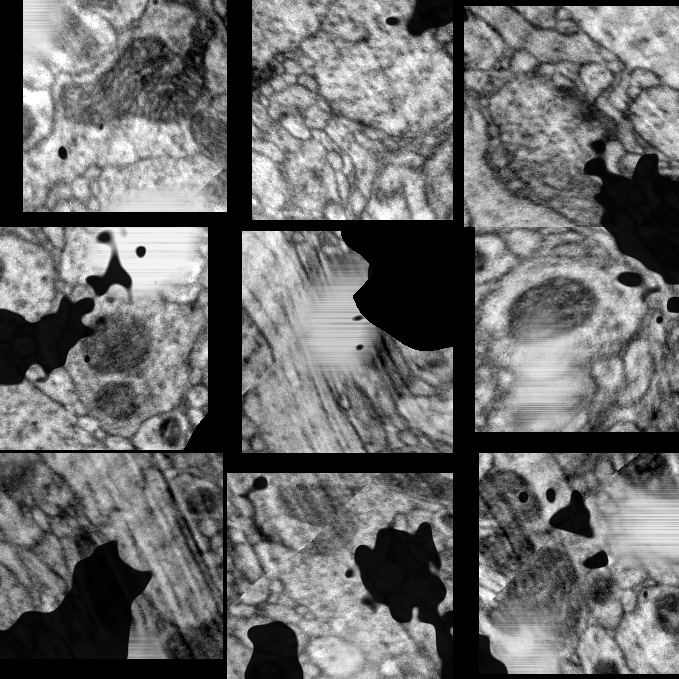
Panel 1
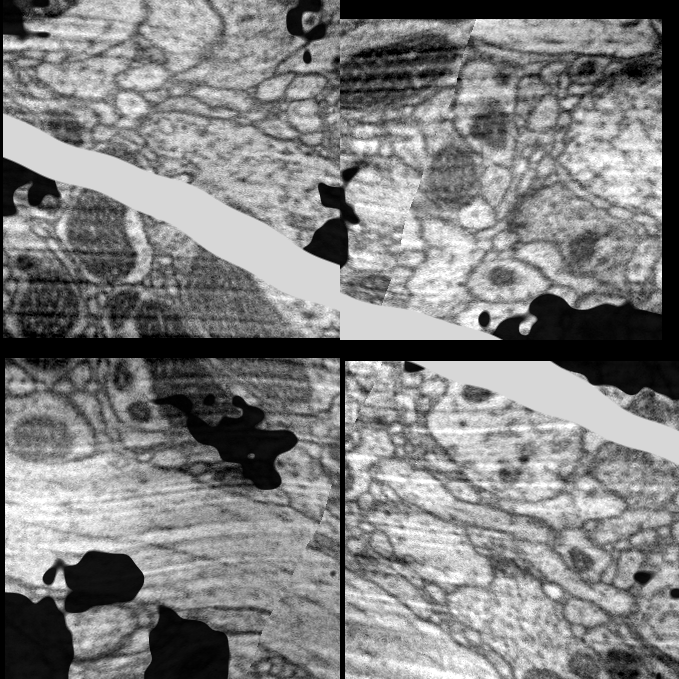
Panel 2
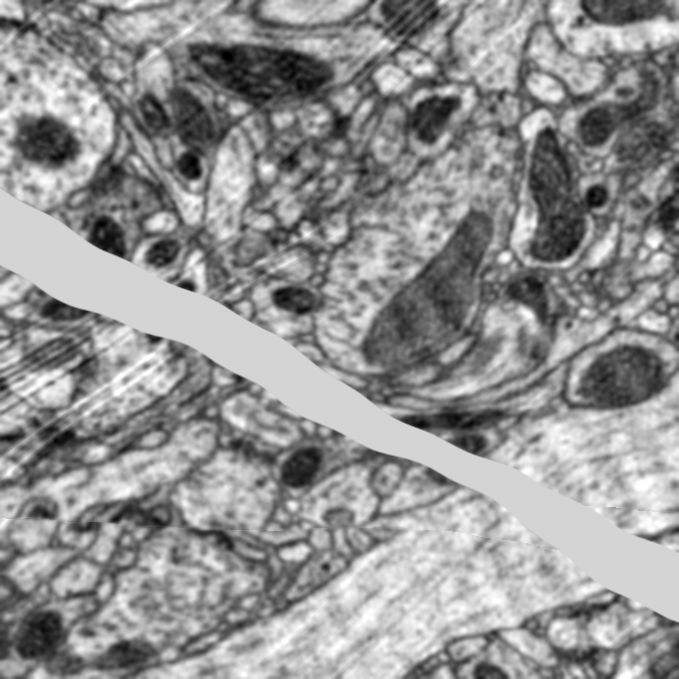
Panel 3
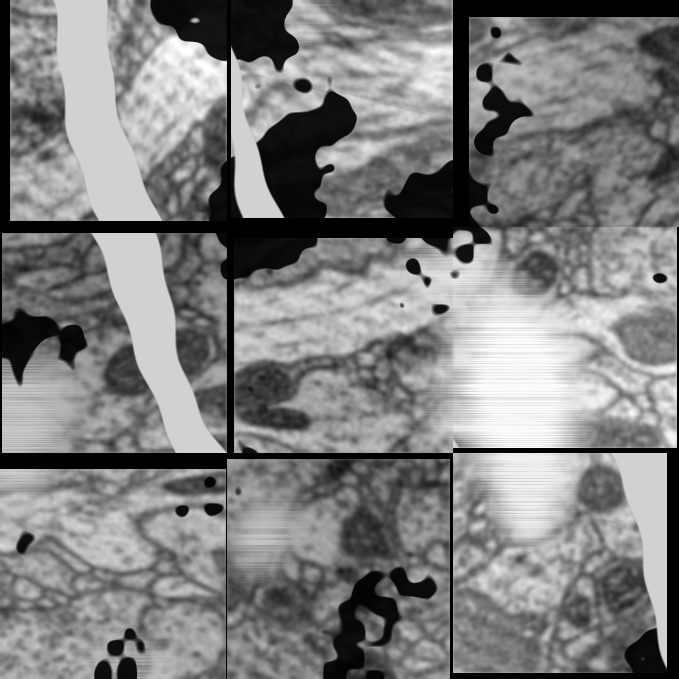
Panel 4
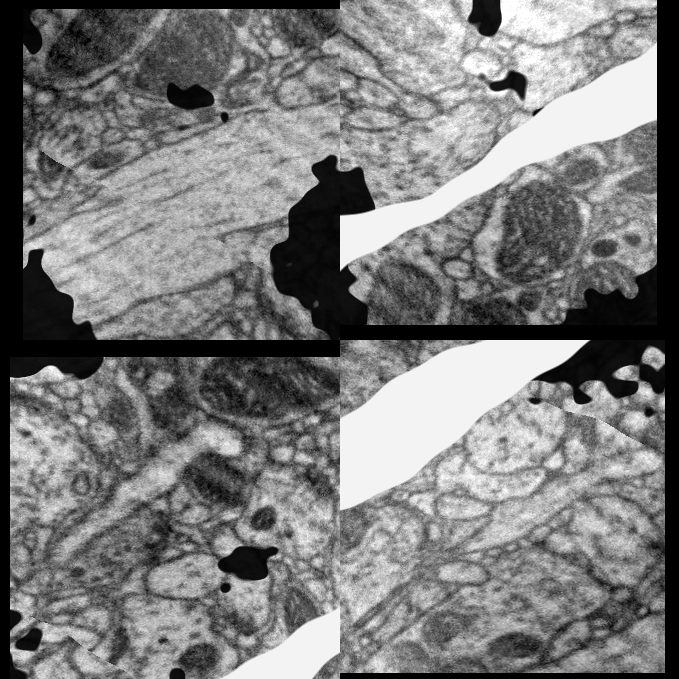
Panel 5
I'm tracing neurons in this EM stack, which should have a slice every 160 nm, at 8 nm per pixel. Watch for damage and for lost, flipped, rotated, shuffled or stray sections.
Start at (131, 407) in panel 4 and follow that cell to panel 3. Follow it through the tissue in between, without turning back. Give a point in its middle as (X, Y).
(128, 372)

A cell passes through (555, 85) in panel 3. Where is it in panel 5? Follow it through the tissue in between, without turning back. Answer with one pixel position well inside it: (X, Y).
(486, 66)

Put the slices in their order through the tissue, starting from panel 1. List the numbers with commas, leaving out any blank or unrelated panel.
1, 4, 5, 2, 3

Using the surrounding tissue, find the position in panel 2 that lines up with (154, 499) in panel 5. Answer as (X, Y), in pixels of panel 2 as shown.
(516, 194)

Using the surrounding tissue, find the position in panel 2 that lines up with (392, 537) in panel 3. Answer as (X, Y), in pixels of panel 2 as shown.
(314, 550)

